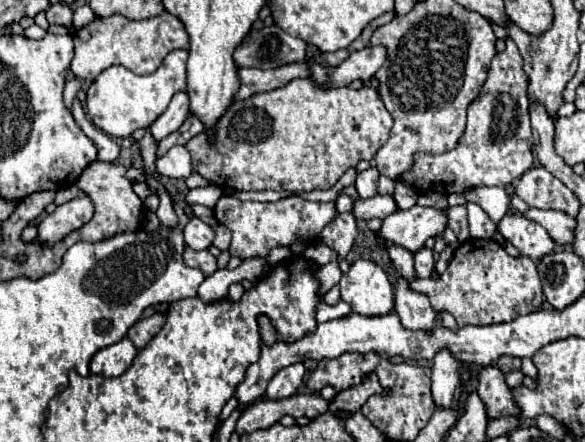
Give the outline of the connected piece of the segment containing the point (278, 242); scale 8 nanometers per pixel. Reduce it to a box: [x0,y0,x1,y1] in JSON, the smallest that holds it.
[214,196,338,260]

